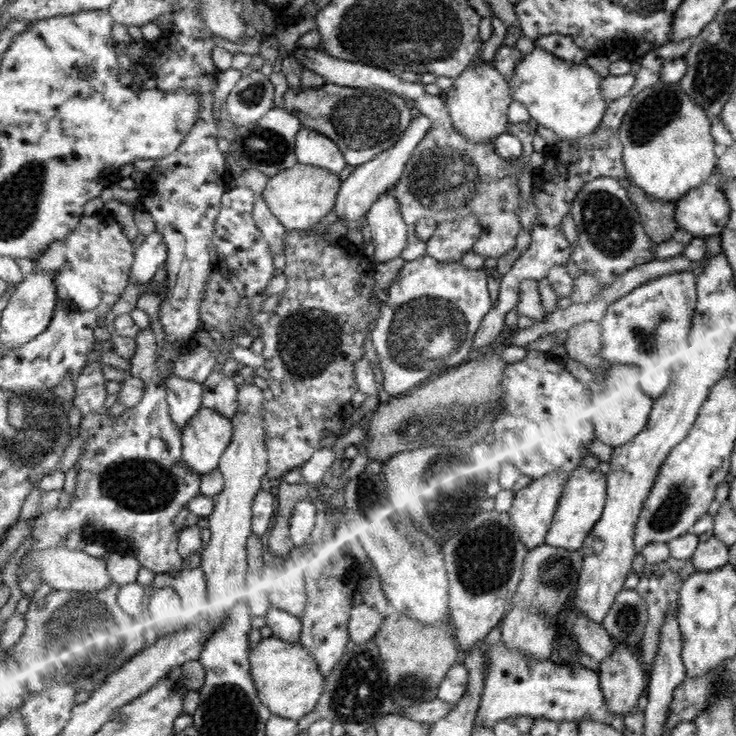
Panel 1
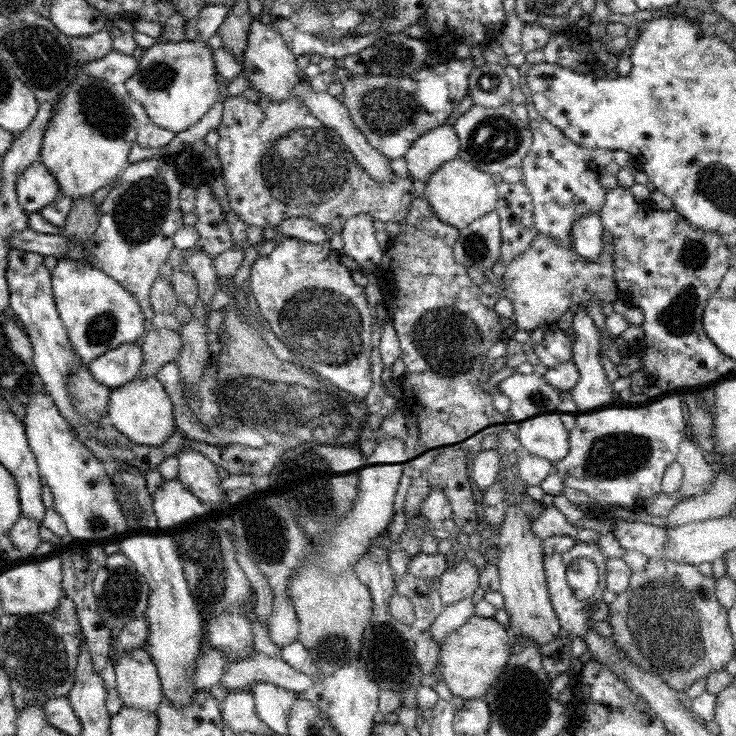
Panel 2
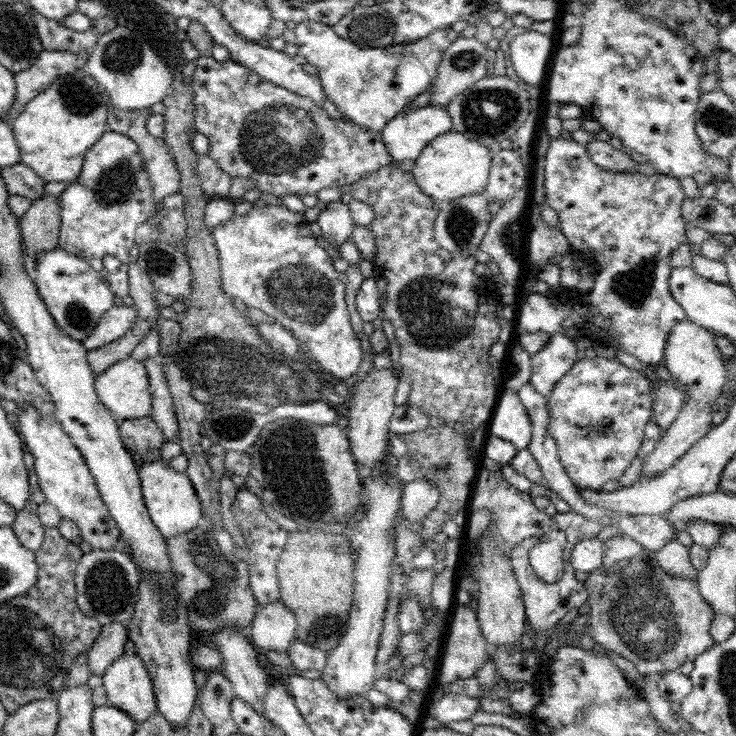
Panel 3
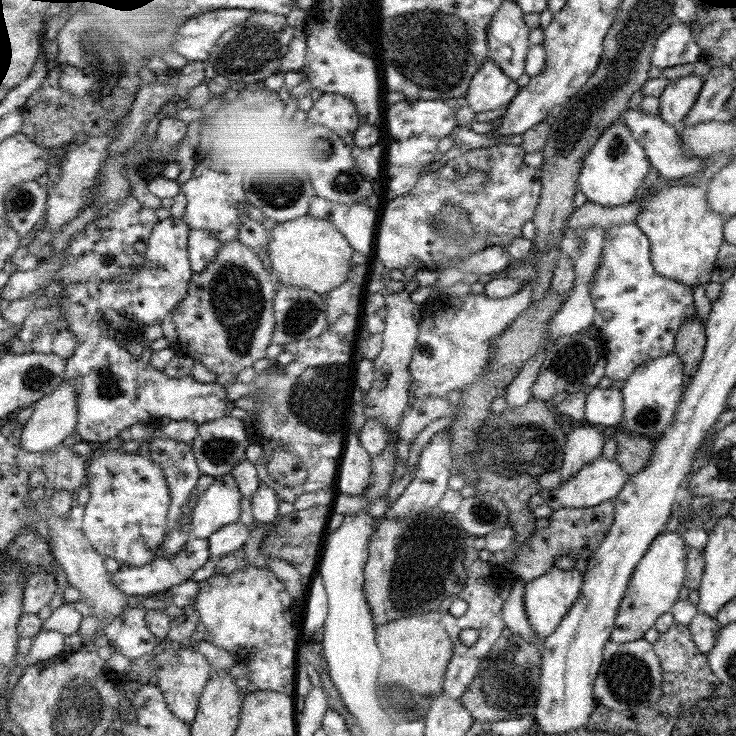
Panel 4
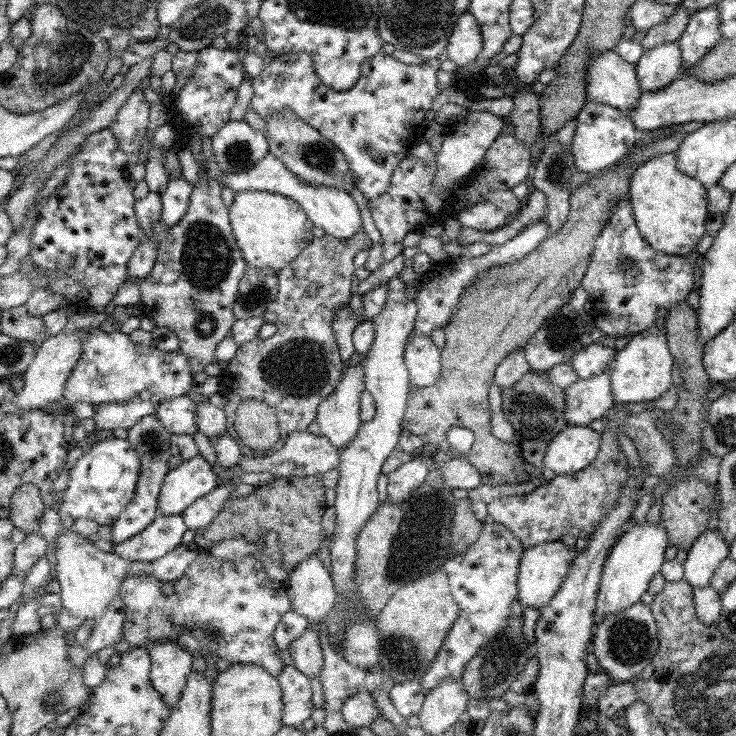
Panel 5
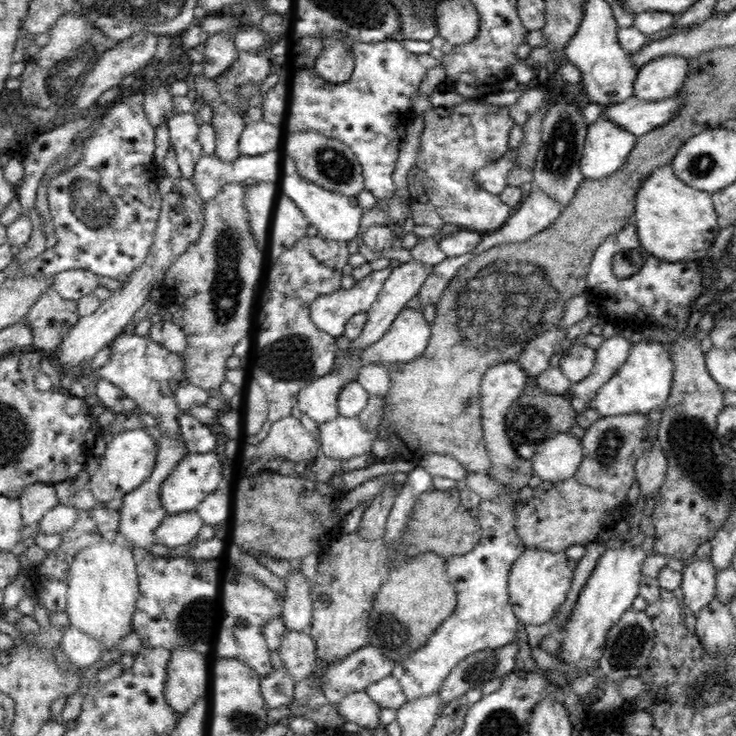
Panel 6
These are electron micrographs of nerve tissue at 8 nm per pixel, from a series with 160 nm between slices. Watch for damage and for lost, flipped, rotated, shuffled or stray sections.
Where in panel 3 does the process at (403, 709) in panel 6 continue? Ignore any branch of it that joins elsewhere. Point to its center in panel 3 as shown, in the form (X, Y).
(272, 629)

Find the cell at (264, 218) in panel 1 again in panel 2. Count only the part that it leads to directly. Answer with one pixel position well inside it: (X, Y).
(477, 246)

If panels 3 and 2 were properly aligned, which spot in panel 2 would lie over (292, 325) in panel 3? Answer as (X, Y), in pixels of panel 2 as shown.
(316, 361)

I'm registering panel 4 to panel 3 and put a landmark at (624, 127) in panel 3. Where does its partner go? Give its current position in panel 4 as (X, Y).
(111, 205)

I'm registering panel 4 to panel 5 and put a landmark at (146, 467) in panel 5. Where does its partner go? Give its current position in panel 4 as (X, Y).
(168, 499)

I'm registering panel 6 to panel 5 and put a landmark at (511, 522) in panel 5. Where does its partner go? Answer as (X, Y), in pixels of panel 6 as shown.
(505, 516)

